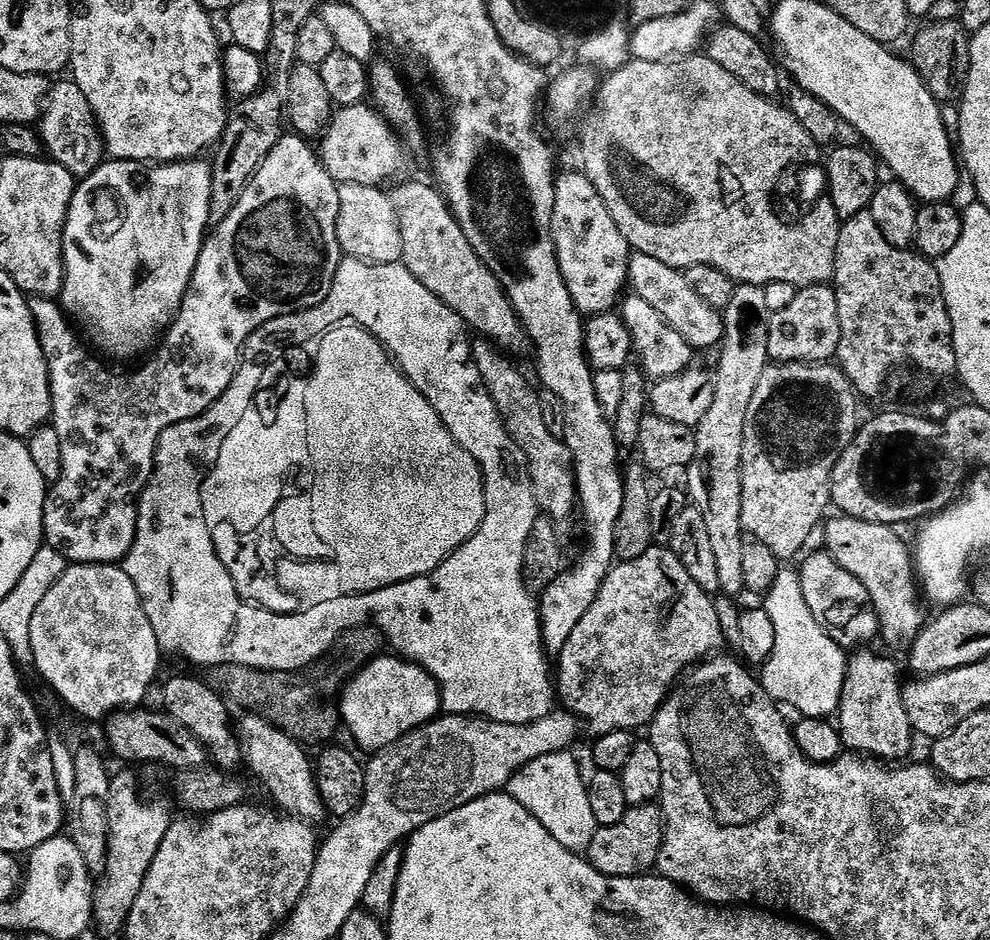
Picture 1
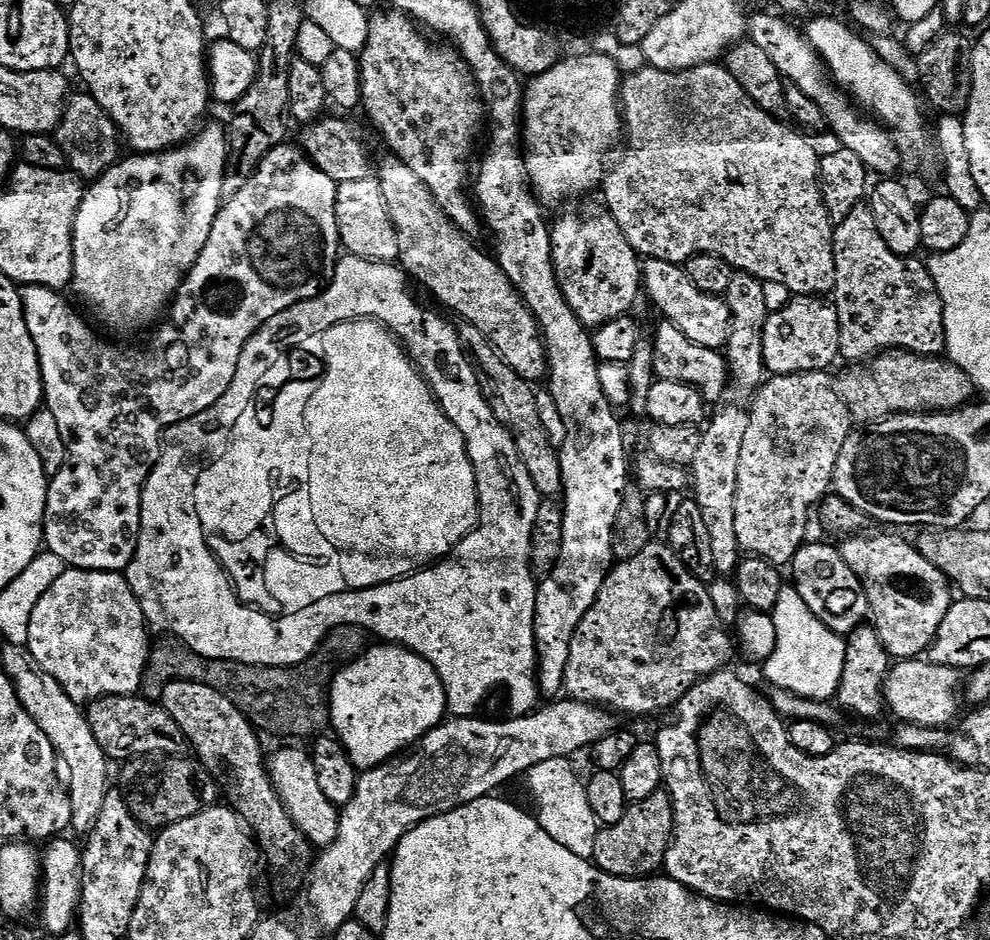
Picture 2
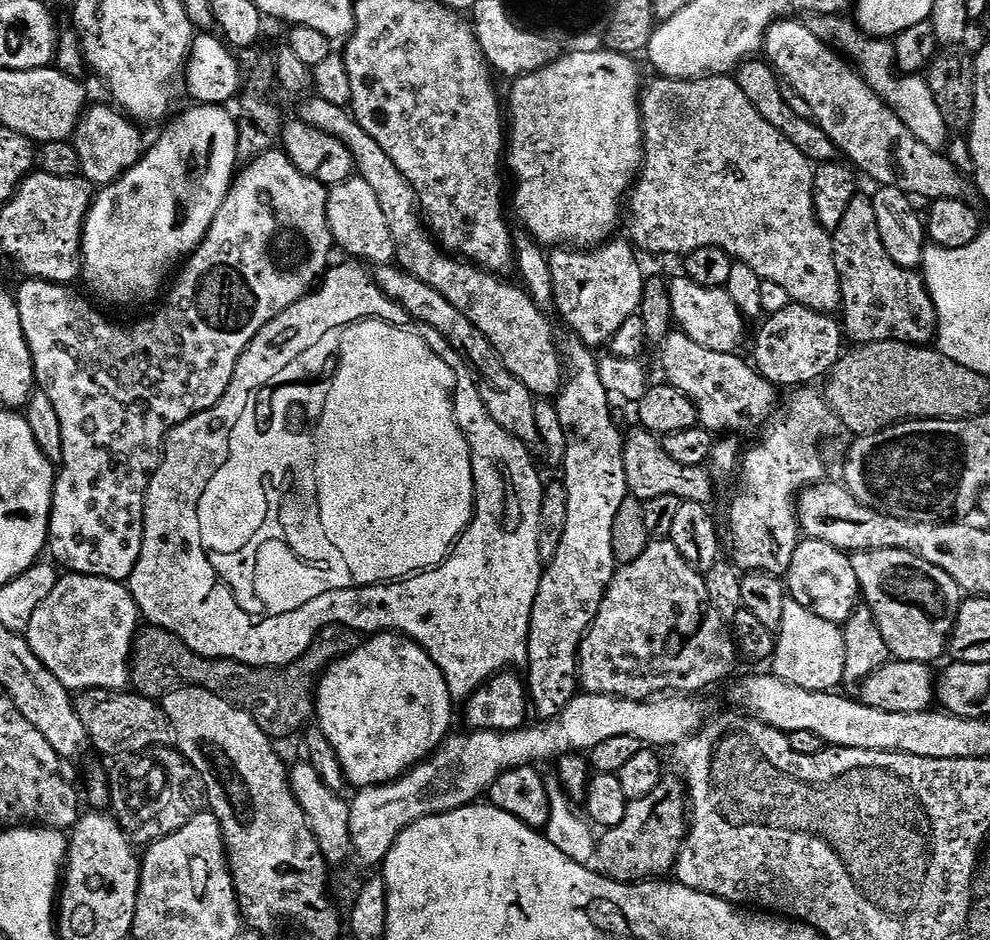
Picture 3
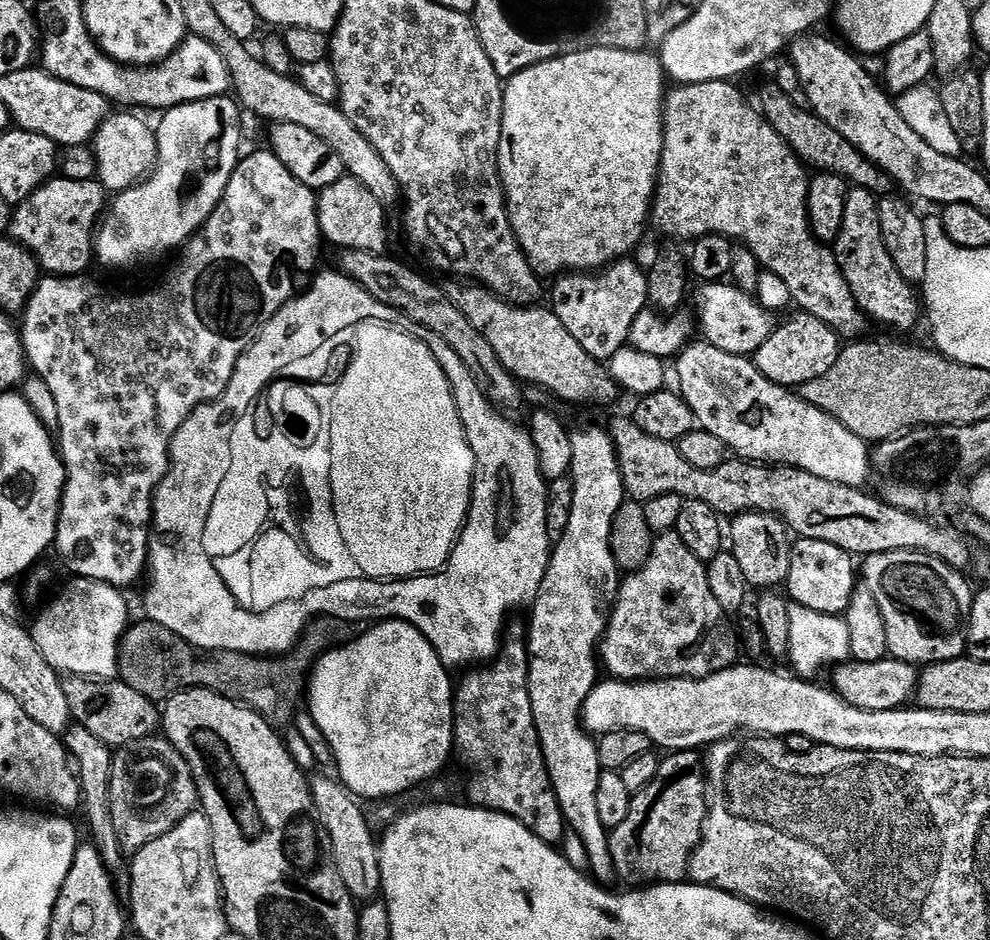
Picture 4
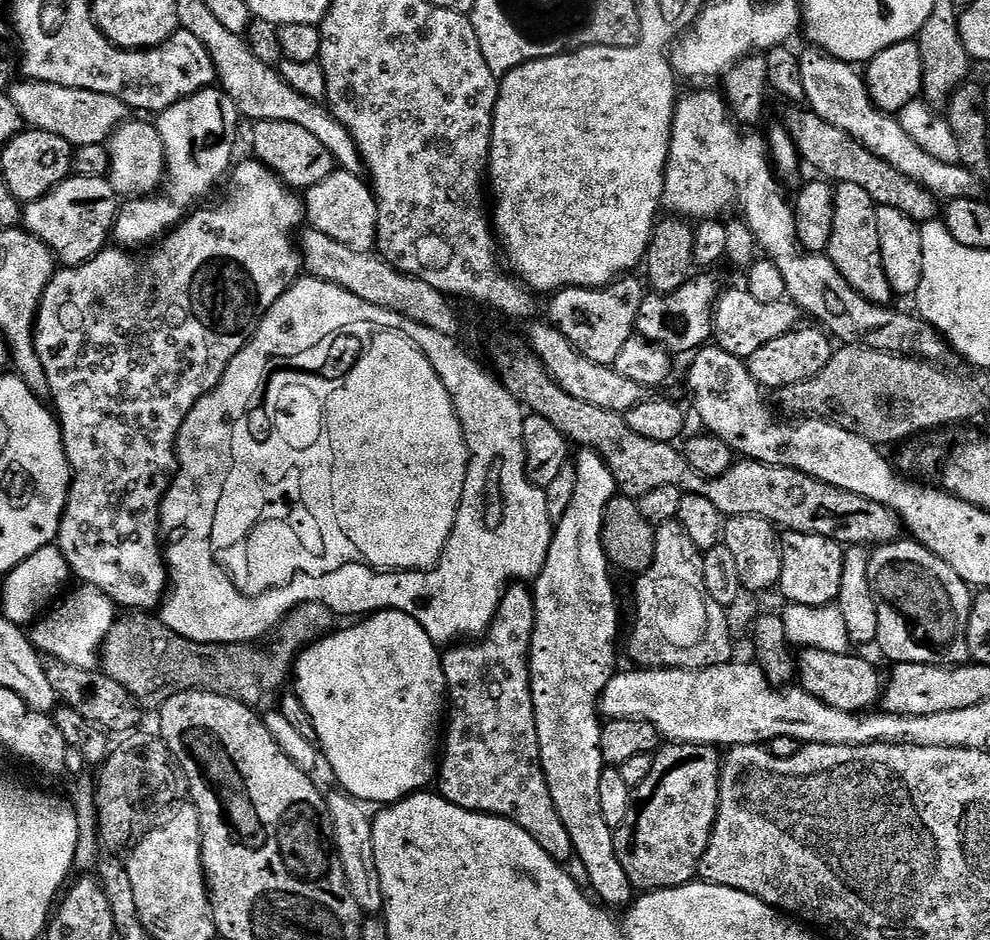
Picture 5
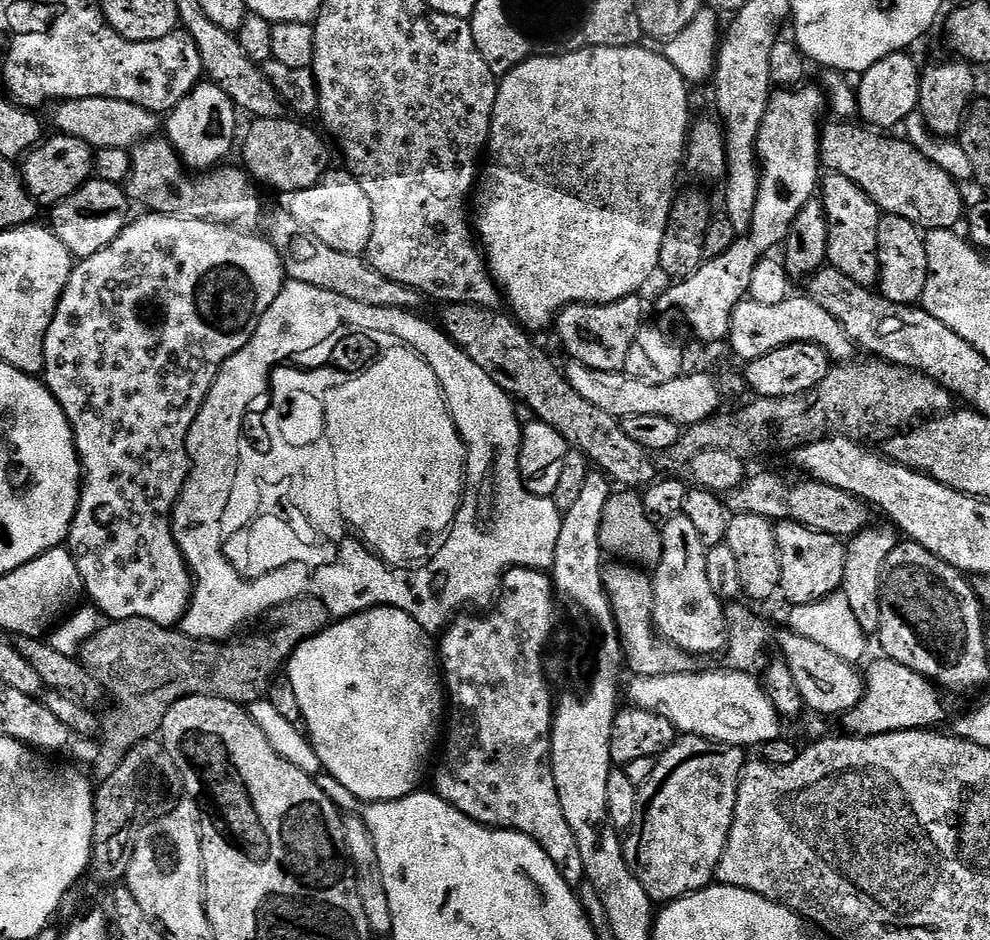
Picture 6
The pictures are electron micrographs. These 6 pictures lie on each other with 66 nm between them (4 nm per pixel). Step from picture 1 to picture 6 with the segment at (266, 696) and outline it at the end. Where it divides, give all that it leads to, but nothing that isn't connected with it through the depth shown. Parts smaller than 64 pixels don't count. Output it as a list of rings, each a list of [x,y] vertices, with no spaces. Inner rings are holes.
[[[301,596],[290,602],[282,602],[270,609],[261,628],[253,627],[253,632],[245,631],[223,642],[215,640],[195,640],[175,627],[163,628],[158,622],[146,618],[126,618],[105,623],[100,631],[87,640],[78,653],[78,659],[89,674],[94,677],[109,697],[116,699],[116,712],[103,713],[102,747],[94,765],[97,781],[110,778],[122,762],[122,758],[143,740],[151,740],[157,735],[164,716],[178,702],[187,696],[217,696],[241,706],[249,706],[265,699],[268,686],[274,677],[287,665],[292,651],[303,640],[309,640],[327,627],[330,622],[328,607],[316,596]]]

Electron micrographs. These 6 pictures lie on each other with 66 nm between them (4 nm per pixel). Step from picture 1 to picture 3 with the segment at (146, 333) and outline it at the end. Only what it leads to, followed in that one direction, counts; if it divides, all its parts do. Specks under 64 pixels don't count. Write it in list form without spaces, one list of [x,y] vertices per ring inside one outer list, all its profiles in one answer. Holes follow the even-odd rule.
[[[222,104],[191,107],[167,125],[169,128],[157,138],[156,145],[153,148],[151,145],[129,172],[119,176],[113,184],[103,185],[95,193],[92,209],[84,223],[84,241],[80,247],[84,257],[82,276],[108,304],[150,303],[159,294],[160,287],[169,283],[182,262],[187,261],[204,241],[232,188],[238,172],[236,151],[240,126],[237,117],[233,113],[231,116],[229,109]]]

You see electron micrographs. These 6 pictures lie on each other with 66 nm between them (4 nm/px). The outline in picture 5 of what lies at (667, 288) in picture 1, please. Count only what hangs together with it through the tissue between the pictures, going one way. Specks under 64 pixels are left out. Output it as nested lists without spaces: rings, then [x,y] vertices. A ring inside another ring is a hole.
[[[746,290],[728,292],[725,296],[723,293],[716,301],[714,340],[722,350],[746,358],[754,354],[754,350],[766,346],[766,342],[774,342],[774,338],[782,338],[782,334],[794,331],[801,323],[800,318],[801,310],[787,298],[778,302],[758,302],[758,298]]]

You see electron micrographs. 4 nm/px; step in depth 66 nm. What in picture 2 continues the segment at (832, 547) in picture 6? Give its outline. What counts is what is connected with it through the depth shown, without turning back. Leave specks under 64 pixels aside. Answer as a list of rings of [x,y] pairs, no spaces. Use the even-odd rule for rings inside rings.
[[[805,542],[797,550],[790,565],[791,583],[802,594],[802,602],[810,606],[810,614],[818,618],[834,634],[848,637],[854,629],[861,627],[869,619],[868,595],[854,570],[846,566],[839,547],[828,544]]]

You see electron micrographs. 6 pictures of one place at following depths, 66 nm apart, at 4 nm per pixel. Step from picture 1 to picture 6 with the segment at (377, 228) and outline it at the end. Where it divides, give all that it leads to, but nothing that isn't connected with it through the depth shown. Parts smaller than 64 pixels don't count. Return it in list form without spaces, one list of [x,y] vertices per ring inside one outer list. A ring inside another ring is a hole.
[[[347,170],[341,172],[325,171],[324,177],[314,186],[306,190],[289,192],[283,197],[283,211],[298,222],[314,238],[326,242],[330,250],[342,250],[346,254],[360,254],[365,251],[370,242],[370,230],[372,229],[372,211],[370,210],[370,198],[362,186]]]

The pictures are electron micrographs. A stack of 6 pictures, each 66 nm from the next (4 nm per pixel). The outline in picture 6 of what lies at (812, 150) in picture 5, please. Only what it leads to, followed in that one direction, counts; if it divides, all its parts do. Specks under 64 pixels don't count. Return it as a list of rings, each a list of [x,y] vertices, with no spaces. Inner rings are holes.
[[[854,122],[825,123],[820,129],[820,163],[828,172],[850,178],[861,188],[885,216],[906,218],[906,222],[928,232],[944,232],[966,216],[966,203],[960,193],[961,185],[950,174],[928,161],[914,145],[904,138],[891,140],[891,135],[881,134]]]

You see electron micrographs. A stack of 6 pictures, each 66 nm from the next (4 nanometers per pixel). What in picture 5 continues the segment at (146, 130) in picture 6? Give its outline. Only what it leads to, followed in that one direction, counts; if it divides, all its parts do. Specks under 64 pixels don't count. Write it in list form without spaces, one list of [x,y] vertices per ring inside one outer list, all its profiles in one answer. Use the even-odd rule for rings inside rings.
[[[24,80],[19,83],[10,88],[10,95],[14,106],[18,106],[25,125],[58,134],[58,138],[66,138],[66,142],[76,148],[107,145],[112,136],[130,120],[130,109],[110,94],[47,84],[41,80]]]

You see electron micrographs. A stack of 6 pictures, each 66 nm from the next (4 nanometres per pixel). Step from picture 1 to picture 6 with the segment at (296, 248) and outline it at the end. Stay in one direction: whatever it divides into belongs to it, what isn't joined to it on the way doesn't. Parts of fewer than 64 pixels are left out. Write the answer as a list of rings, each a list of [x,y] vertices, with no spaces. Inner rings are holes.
[[[161,212],[140,214],[98,254],[90,254],[90,258],[80,260],[73,267],[70,282],[66,282],[66,290],[56,307],[54,318],[50,322],[50,330],[44,343],[44,375],[42,377],[54,398],[62,406],[66,418],[72,427],[76,439],[76,452],[80,455],[80,501],[76,507],[76,517],[68,531],[66,547],[77,563],[78,574],[84,583],[83,591],[92,600],[101,617],[109,621],[126,618],[146,618],[150,622],[158,622],[163,628],[179,625],[186,614],[188,603],[192,601],[194,581],[188,564],[184,560],[180,547],[174,542],[172,533],[172,511],[184,489],[188,477],[188,435],[190,426],[194,426],[194,418],[198,418],[198,410],[210,390],[214,386],[214,378],[222,370],[222,366],[254,334],[256,324],[262,314],[274,302],[280,289],[286,283],[284,267],[280,261],[278,250],[274,250],[263,235],[251,236],[248,230],[241,230],[230,224],[215,224],[205,220],[187,220],[181,216],[163,216]]]

